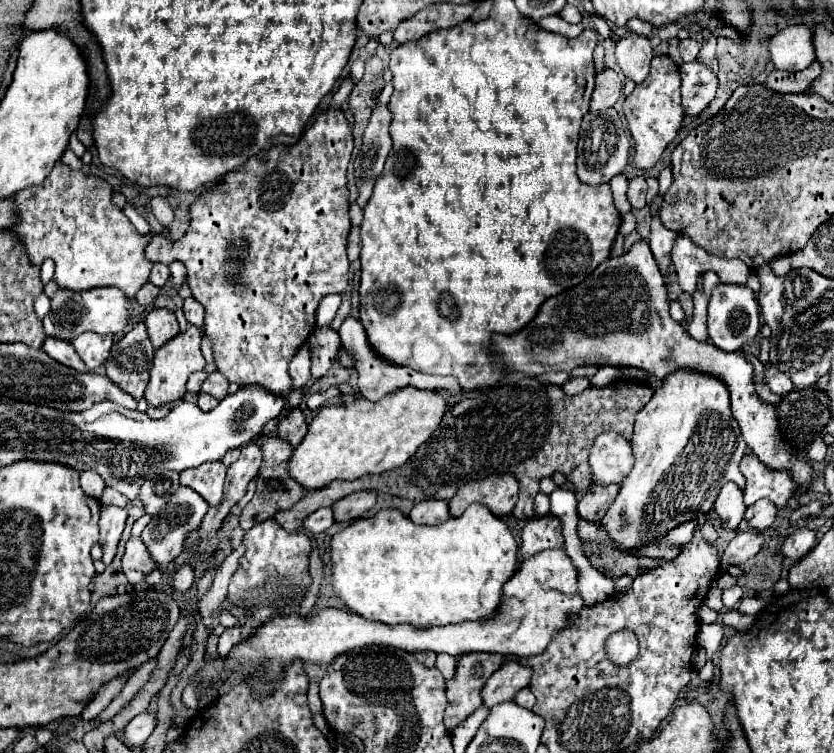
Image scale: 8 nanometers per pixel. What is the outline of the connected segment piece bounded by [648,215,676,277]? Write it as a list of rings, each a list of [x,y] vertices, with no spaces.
[[[658,215],[652,217],[652,233],[650,233],[650,249],[652,249],[652,255],[662,271],[662,275],[666,277],[668,275],[668,265],[670,265],[670,251],[674,247],[674,241],[676,241],[676,233],[666,229],[660,221]]]

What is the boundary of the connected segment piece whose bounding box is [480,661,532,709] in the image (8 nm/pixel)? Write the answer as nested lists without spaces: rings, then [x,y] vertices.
[[[506,661],[498,671],[492,673],[488,683],[480,691],[484,707],[490,709],[498,703],[512,701],[520,689],[528,687],[530,677],[532,677],[530,667],[522,667],[516,661]]]

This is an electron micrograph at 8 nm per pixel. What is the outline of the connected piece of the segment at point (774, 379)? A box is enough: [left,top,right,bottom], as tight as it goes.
[766,367,790,395]

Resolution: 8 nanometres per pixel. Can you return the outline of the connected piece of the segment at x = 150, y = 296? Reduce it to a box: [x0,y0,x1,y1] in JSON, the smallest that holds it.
[134,283,160,307]

